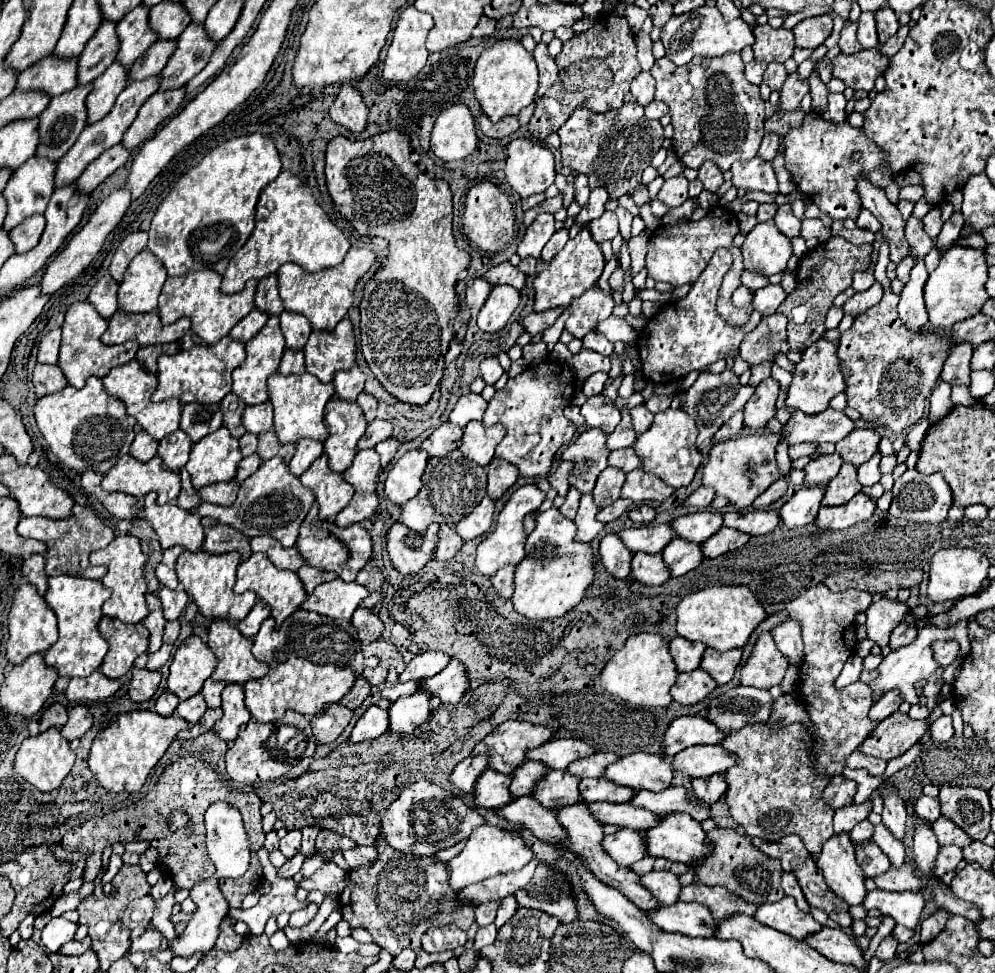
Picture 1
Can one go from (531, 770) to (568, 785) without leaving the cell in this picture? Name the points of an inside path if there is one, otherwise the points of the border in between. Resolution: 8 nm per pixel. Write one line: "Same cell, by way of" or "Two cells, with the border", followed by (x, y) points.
Two cells, with the border (531, 796), (536, 783), (549, 770)

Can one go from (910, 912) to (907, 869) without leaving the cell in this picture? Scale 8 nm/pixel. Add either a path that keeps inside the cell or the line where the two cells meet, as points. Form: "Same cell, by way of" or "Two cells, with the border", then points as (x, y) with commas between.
Two cells, with the border (878, 888), (884, 891), (898, 893), (903, 893), (906, 891), (917, 891), (921, 889)

